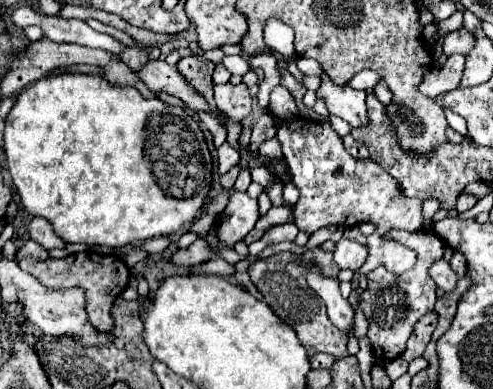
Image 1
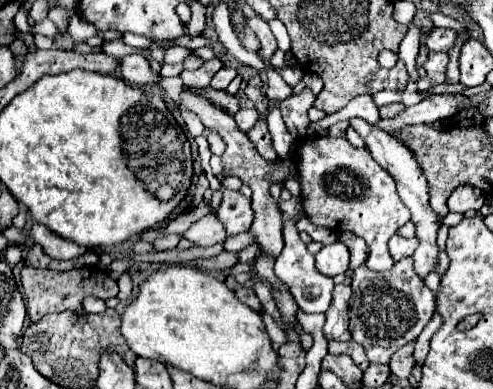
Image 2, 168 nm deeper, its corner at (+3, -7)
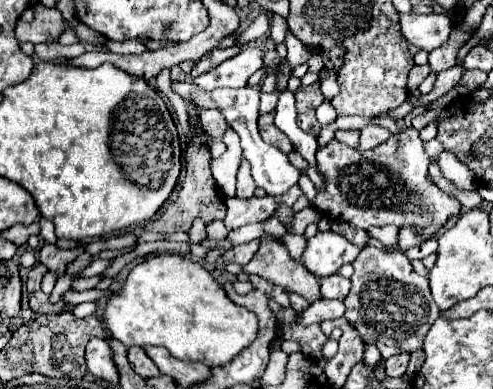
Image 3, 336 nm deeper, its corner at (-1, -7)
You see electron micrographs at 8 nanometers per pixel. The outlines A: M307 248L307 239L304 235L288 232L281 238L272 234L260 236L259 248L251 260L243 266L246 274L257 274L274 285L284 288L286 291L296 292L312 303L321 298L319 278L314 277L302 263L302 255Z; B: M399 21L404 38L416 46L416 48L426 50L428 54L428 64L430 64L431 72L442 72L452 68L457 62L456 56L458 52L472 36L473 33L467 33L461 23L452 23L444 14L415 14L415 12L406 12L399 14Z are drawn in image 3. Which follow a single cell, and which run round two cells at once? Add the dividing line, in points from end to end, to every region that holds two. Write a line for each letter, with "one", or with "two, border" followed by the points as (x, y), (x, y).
A: two, border (281, 238), (289, 254), (294, 259), (301, 261)
B: two, border (454, 24), (449, 37), (440, 46), (428, 52)

